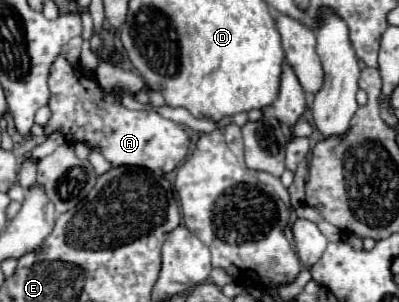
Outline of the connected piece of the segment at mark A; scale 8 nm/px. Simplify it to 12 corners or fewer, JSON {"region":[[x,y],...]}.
{"region":[[61,55],[51,119],[119,165],[169,173],[189,137],[153,111],[125,109]]}

